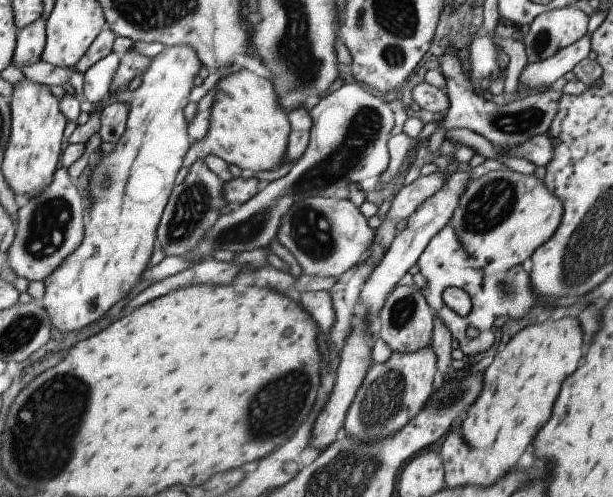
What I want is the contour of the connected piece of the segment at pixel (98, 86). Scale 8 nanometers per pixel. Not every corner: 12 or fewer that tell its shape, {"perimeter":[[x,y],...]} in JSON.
{"perimeter":[[108,53],[83,72],[83,95],[104,100],[119,58]]}

